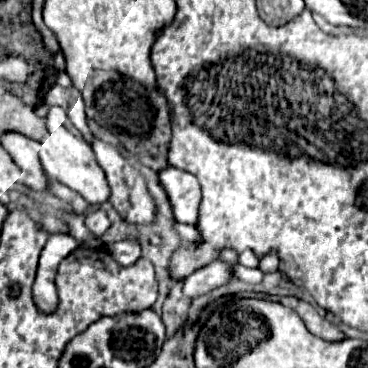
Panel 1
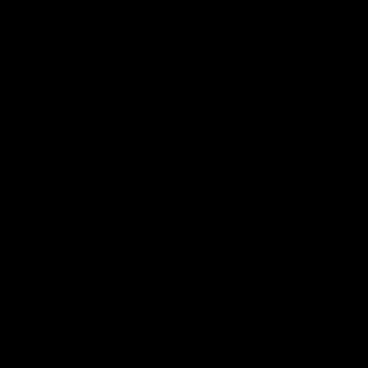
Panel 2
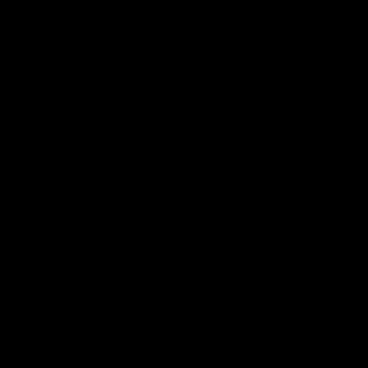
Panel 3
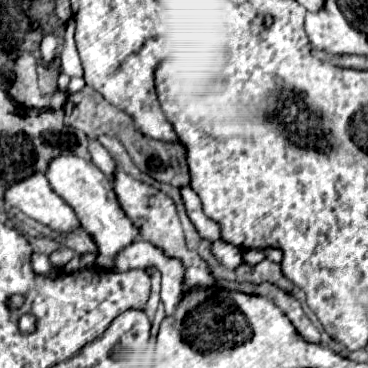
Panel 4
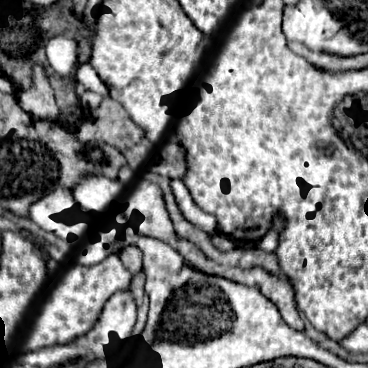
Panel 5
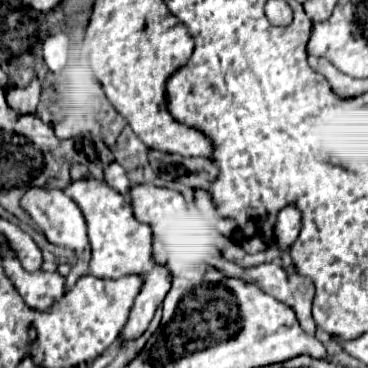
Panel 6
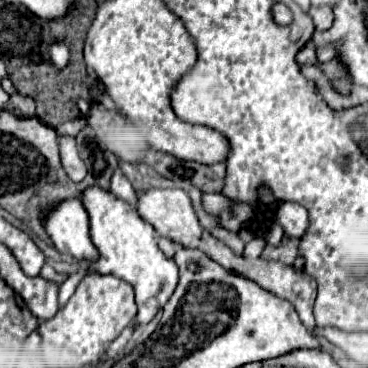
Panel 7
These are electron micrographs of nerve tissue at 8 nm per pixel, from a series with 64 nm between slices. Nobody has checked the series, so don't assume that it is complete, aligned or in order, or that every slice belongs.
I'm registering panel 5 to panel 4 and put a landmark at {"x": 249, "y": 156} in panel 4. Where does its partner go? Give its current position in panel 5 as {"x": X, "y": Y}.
{"x": 231, "y": 146}

